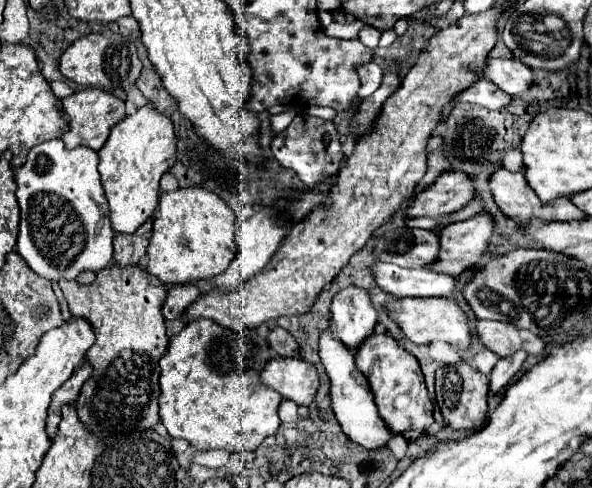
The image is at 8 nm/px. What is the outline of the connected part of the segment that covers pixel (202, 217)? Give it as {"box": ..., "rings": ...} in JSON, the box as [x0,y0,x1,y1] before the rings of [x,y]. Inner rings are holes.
{"box":[148,187,238,285],"rings":[[[188,187],[176,189],[172,193],[160,195],[160,205],[154,219],[152,239],[148,245],[148,273],[158,277],[164,285],[178,285],[178,283],[192,283],[198,279],[210,279],[228,269],[236,255],[236,227],[238,219],[230,205],[226,205],[216,193],[202,189],[202,187]]]}

